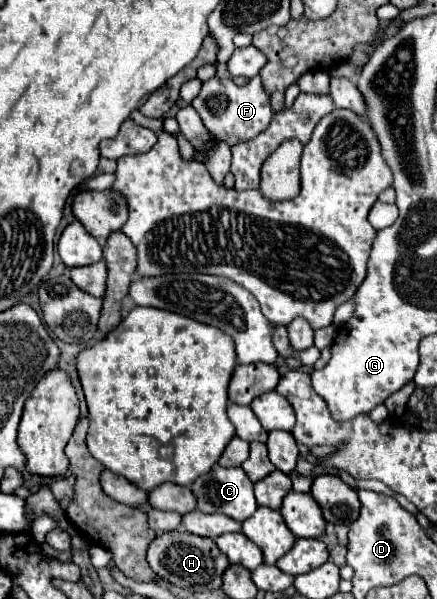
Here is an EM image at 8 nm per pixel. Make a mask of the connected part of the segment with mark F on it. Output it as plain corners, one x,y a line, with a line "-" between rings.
254,76
246,86
236,86
230,78
210,78
202,84
200,94
192,102
194,110
200,114
204,126
218,136
218,140
226,140
230,146
240,140
250,140
258,136
272,120
274,110
270,104
270,96
262,84
260,76

